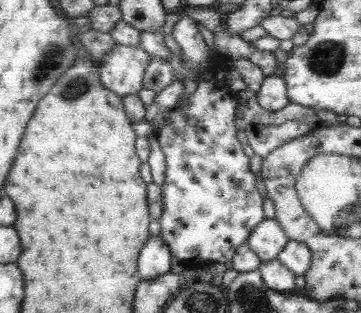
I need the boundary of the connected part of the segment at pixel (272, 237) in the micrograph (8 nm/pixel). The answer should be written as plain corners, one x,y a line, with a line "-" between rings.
267,219
249,235
246,245
259,256
261,261
273,261
277,259
288,240
279,223
274,219

